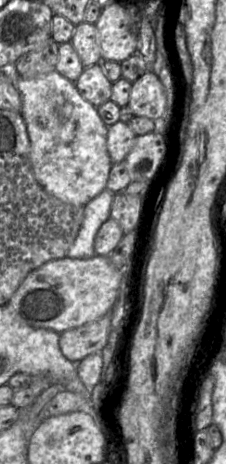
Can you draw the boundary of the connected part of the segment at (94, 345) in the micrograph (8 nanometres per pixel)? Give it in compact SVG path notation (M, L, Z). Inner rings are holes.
M110 313L83 326L60 334L59 347L71 362L78 363L88 355L101 353L111 328Z

